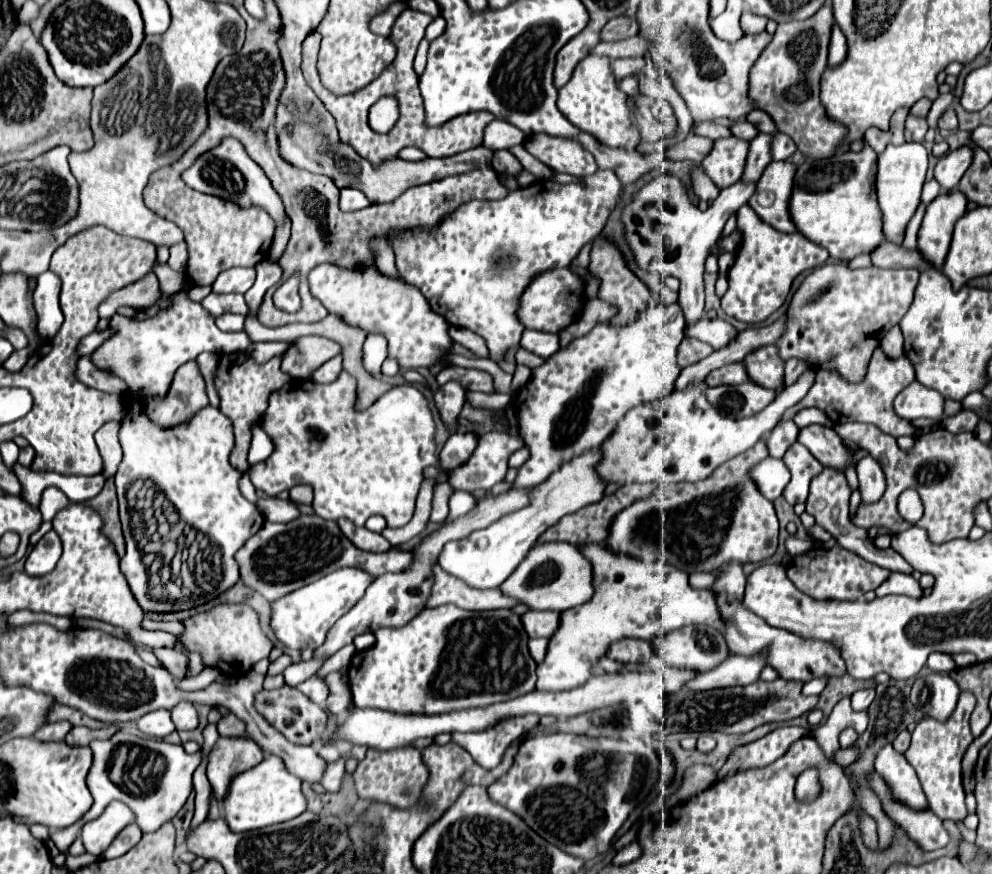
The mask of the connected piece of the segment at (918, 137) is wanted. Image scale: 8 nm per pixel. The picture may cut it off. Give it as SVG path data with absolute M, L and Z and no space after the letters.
M908 115L906 119L906 141L924 141L924 135L928 131L926 119L916 117L916 115Z

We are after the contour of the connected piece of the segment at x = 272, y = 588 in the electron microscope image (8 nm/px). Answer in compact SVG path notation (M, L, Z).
M302 515L292 523L264 523L264 527L236 553L236 561L244 585L260 593L266 601L276 601L342 567L364 569L374 579L384 573L400 573L412 567L414 555L398 549L386 553L360 551L348 543L334 521L326 521L318 515Z

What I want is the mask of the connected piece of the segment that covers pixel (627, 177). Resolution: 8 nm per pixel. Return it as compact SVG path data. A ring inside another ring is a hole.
M582 133L578 141L592 153L596 155L596 163L600 169L610 169L618 175L618 179L628 185L634 183L638 177L642 177L650 169L658 169L660 165L660 155L650 155L642 157L636 151L624 151L624 149L610 149L602 143L598 143L592 135Z

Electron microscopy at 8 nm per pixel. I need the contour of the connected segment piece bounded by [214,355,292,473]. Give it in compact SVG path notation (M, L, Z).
M246 355L246 361L242 363L234 363L234 361L226 361L222 359L222 363L218 365L216 377L214 377L214 385L220 397L220 411L232 419L234 425L234 435L236 435L236 447L230 455L230 463L238 469L238 471L248 471L250 463L248 463L248 449L250 449L250 433L248 429L252 427L252 423L260 421L264 411L268 409L268 397L272 391L284 387L288 381L292 381L292 377L288 373L284 373L280 369L282 365L282 357L274 357L272 361L258 365L250 355Z

